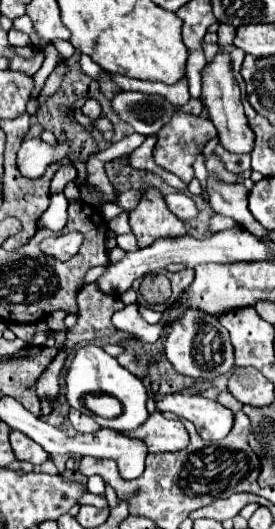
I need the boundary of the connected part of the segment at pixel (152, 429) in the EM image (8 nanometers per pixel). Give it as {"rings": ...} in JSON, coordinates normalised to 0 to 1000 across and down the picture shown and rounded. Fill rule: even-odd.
{"rings":[[[575,771],[560,783],[538,786],[516,809],[495,809],[480,817],[444,817],[444,820],[524,832],[538,854],[640,854],[676,847],[676,839],[691,836],[662,798],[604,794]]]}

